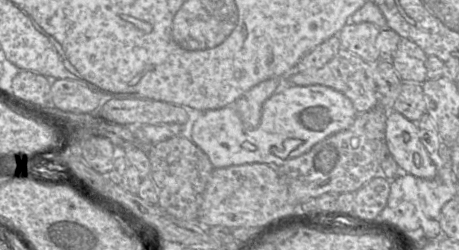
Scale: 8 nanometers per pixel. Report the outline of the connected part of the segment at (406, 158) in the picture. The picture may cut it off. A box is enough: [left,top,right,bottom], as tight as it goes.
[383,108,437,179]

